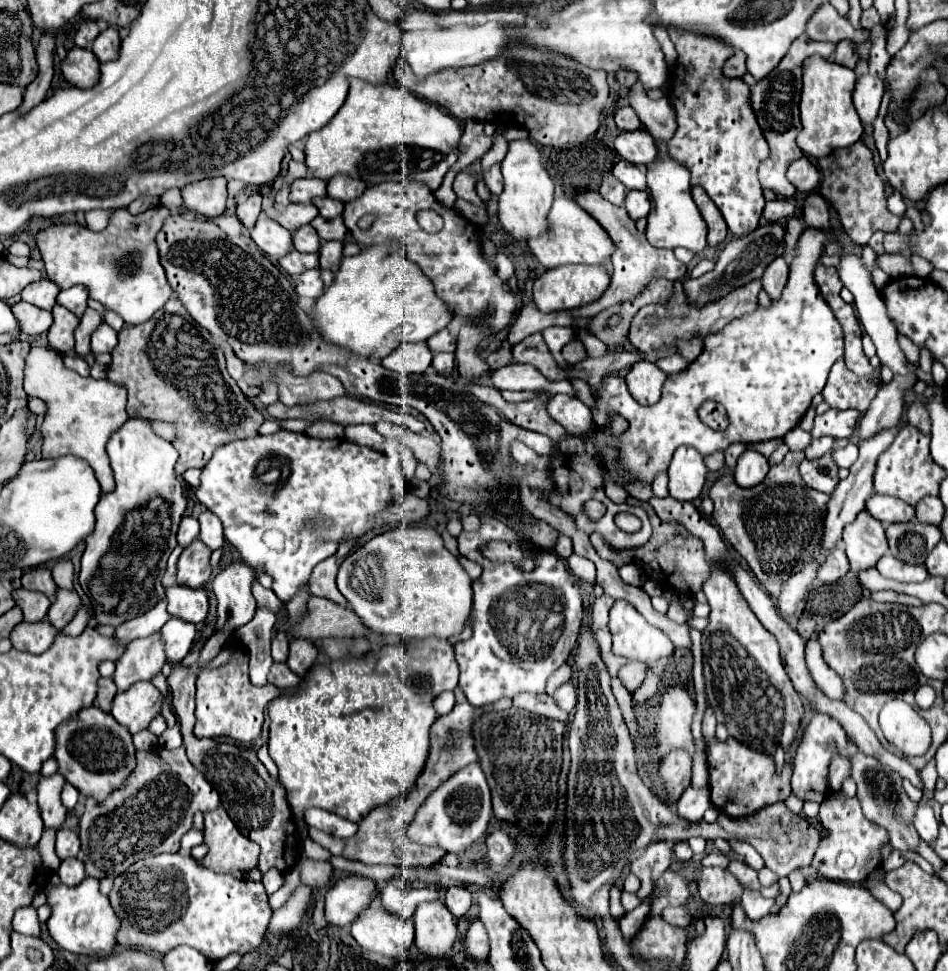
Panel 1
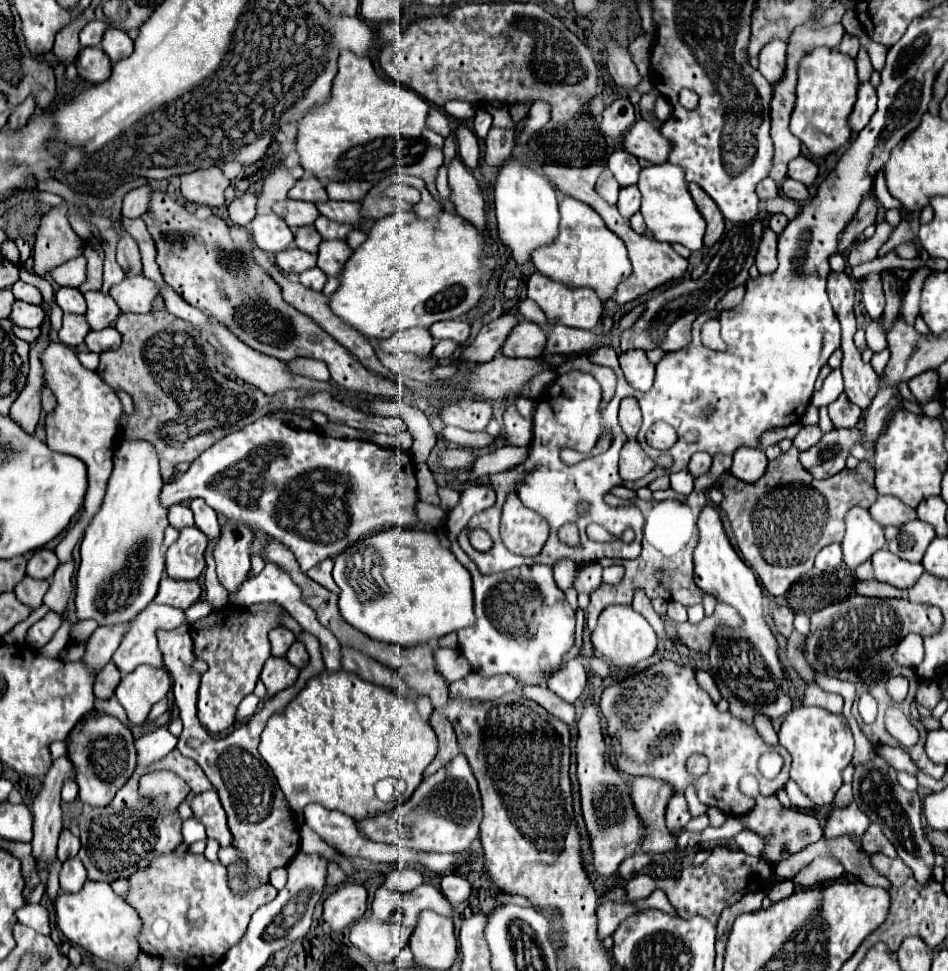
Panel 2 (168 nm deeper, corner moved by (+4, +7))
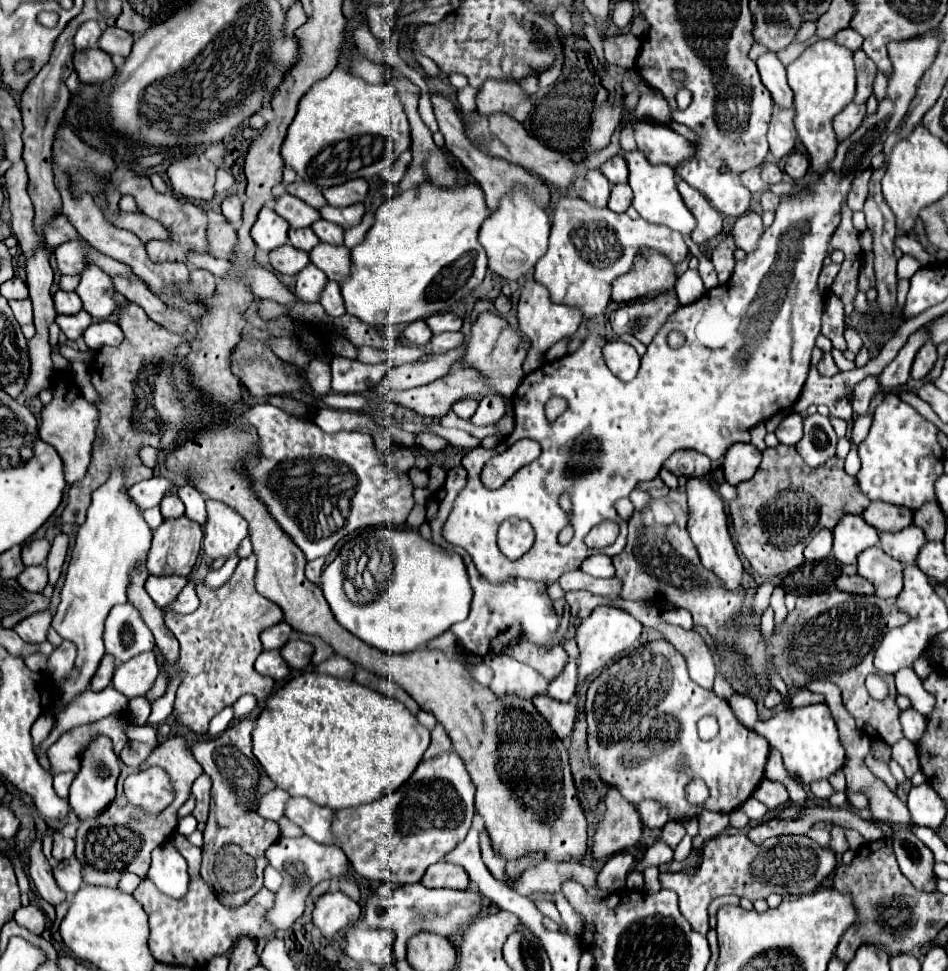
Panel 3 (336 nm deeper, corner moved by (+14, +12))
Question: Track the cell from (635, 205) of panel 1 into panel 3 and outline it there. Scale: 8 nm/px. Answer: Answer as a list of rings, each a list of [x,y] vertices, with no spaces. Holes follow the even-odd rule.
[[[620,183],[612,187],[610,199],[608,199],[608,209],[614,213],[624,213],[632,203],[632,189],[628,183]]]

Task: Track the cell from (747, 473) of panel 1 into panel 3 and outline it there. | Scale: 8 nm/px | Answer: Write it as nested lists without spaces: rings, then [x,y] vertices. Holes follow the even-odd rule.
[[[736,443],[724,455],[724,477],[730,485],[738,485],[742,481],[752,479],[760,465],[760,451],[752,443]]]

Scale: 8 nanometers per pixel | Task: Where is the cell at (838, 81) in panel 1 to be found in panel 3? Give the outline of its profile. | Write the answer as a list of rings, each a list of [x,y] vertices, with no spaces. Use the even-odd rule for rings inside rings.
[[[822,39],[804,49],[804,53],[788,67],[788,85],[794,91],[794,127],[798,139],[804,143],[810,163],[818,173],[824,173],[824,165],[832,161],[838,139],[832,129],[832,117],[840,113],[852,99],[856,89],[852,51],[836,45],[832,39]]]

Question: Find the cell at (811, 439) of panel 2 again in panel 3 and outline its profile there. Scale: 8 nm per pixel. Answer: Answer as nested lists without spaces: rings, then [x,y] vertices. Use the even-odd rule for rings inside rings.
[[[790,413],[776,429],[776,437],[784,445],[796,445],[802,439],[802,417],[798,413]]]

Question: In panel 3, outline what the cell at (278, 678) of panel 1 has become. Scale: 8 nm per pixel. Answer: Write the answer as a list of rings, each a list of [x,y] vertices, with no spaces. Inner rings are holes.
[[[262,651],[256,659],[256,671],[272,679],[284,679],[290,669],[278,651]]]

